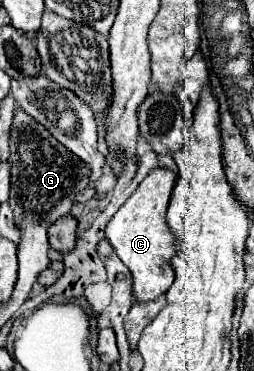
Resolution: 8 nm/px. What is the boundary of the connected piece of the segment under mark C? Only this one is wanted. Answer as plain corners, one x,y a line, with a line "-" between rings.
152,169
128,197
128,201
114,213
106,229
106,239
112,243
114,253
122,259
134,277
134,297
138,301
156,299
160,293
166,293
174,281
172,265
168,265
168,261
176,251
176,237
166,223
166,209
174,191
174,183
176,173
170,169

